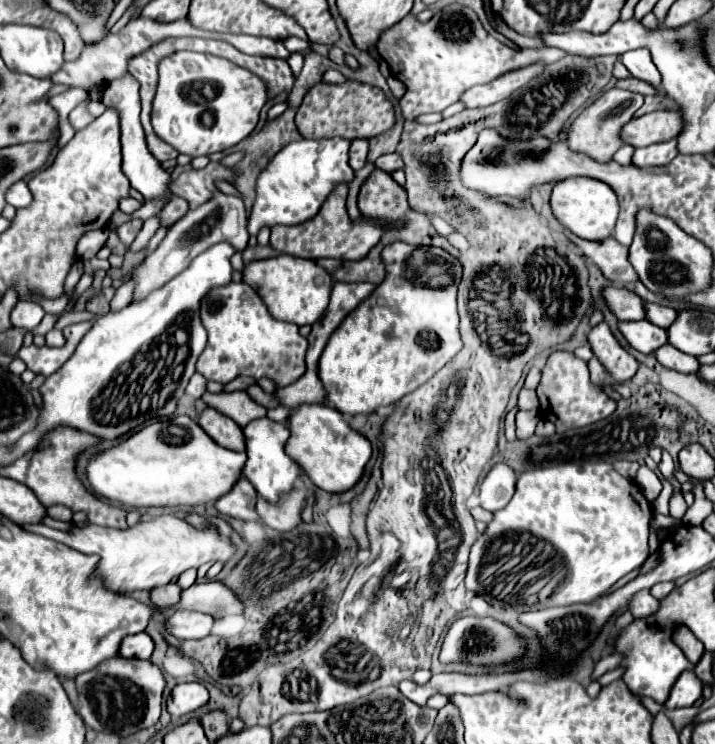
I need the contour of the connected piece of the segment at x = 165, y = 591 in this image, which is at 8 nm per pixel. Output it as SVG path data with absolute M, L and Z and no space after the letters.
M165 584L165 586L157 586L157 590L151 590L149 600L155 606L173 606L179 602L179 594L181 588L177 584Z

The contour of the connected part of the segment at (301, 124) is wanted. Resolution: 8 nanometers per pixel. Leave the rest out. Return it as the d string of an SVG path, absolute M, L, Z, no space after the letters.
M347 80L345 84L339 86L325 84L325 82L315 84L307 92L297 112L295 124L303 138L321 140L321 138L341 136L353 140L353 138L371 138L385 132L395 124L395 118L393 118L391 102L385 98L385 94L379 88Z

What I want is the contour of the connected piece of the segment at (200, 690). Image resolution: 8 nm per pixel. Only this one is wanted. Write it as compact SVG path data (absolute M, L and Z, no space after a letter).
M199 682L177 684L171 690L171 696L167 700L167 710L169 710L171 718L179 718L179 716L185 716L185 714L201 708L203 704L207 704L207 700L209 700L209 692L203 684L199 684Z

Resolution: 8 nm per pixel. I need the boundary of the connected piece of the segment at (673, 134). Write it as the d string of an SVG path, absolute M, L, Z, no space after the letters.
M659 110L641 118L633 118L621 130L621 138L625 140L625 144L641 148L669 138L677 138L681 134L681 126L683 118L681 114L677 114L677 110Z

